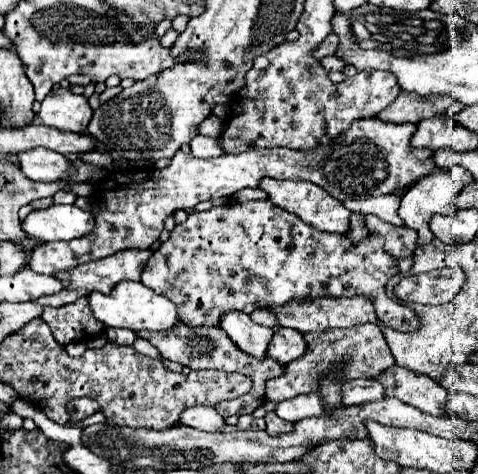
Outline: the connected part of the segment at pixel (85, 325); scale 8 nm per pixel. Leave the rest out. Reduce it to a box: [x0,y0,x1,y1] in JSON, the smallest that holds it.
[41,298,107,346]

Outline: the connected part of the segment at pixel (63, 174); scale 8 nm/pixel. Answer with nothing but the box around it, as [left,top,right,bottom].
[17,148,75,184]

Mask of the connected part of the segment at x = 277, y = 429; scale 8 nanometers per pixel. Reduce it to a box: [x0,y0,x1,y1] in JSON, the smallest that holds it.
[265,412,293,434]

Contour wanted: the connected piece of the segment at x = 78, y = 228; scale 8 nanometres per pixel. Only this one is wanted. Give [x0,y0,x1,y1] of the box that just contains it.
[23,206,95,242]

